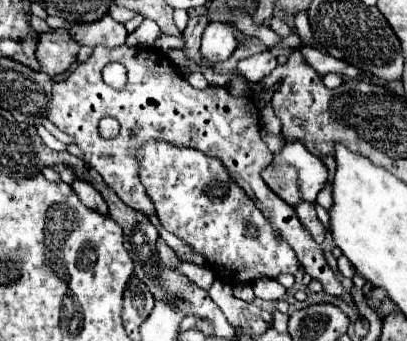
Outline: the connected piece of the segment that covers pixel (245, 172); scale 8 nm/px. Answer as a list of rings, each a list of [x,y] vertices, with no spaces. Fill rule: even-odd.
[[[94,48],[88,62],[76,66],[66,80],[54,84],[52,108],[46,118],[62,132],[74,136],[76,144],[84,150],[86,164],[98,170],[104,182],[124,204],[144,212],[146,216],[154,216],[156,212],[136,170],[136,146],[142,146],[150,140],[176,142],[176,146],[190,146],[208,156],[220,158],[234,182],[238,182],[238,186],[242,186],[242,190],[254,202],[258,202],[258,210],[270,222],[274,232],[294,248],[302,268],[322,284],[324,292],[356,306],[352,294],[342,286],[340,278],[328,266],[320,244],[316,244],[310,232],[306,232],[306,228],[300,224],[294,208],[282,204],[282,200],[278,200],[278,196],[266,188],[260,172],[270,164],[272,152],[260,136],[258,110],[250,98],[234,98],[226,86],[208,86],[204,90],[192,88],[178,68],[156,48]],[[110,62],[120,62],[126,66],[128,80],[122,90],[114,90],[102,80],[102,68]],[[106,116],[112,116],[120,122],[120,134],[114,140],[104,140],[98,134],[98,122]]]

